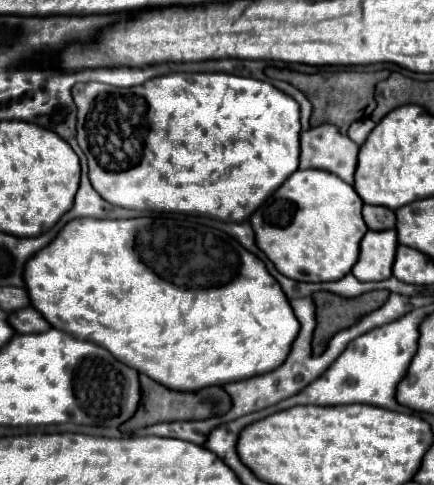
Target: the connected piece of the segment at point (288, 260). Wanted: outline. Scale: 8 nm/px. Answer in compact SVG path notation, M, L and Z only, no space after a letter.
M296 170L278 188L278 192L274 192L272 198L250 216L250 224L256 232L258 248L274 262L282 274L304 282L330 282L346 276L358 260L360 240L368 232L368 226L362 218L362 206L364 202L356 190L338 176L326 170Z

